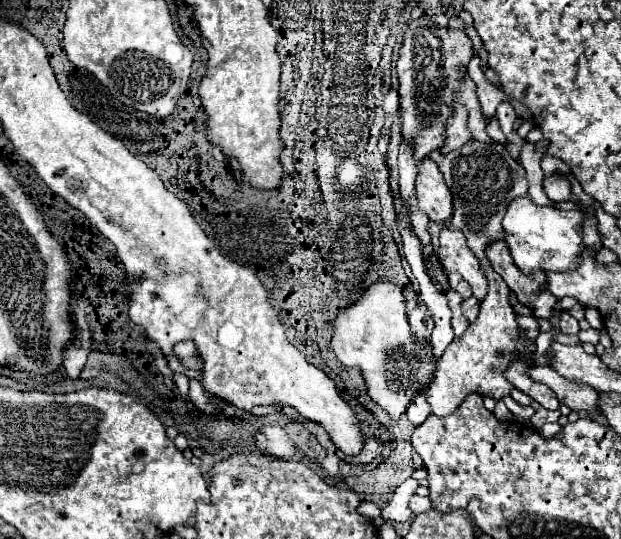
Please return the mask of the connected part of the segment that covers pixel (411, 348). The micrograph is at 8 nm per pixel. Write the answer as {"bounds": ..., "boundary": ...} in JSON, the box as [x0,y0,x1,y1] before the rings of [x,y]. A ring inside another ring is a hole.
{"bounds":[332,280,434,420],"boundary":[[[378,280],[366,294],[350,308],[342,310],[334,320],[332,348],[344,366],[356,366],[362,370],[368,396],[378,402],[392,420],[408,408],[410,398],[428,386],[434,374],[430,364],[432,346],[430,342],[418,342],[408,326],[406,304],[402,290],[388,280]]]}

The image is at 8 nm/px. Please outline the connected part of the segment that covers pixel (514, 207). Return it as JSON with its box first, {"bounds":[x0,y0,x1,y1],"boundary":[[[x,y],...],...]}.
{"bounds":[504,196,584,274],"boundary":[[[530,196],[516,198],[510,202],[508,212],[504,216],[504,230],[506,230],[506,244],[510,256],[516,266],[524,274],[534,270],[542,272],[568,272],[576,270],[584,252],[582,240],[582,212],[578,210],[558,210],[554,206],[536,206]]]}

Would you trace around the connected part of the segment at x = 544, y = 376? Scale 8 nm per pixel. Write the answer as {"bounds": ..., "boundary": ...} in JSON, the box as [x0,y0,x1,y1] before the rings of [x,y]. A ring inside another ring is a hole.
{"bounds":[528,366,600,414],"boundary":[[[534,366],[528,372],[536,382],[542,382],[546,386],[550,386],[558,400],[562,404],[566,404],[570,410],[576,410],[580,414],[592,414],[598,412],[600,406],[600,394],[596,390],[592,390],[590,386],[580,386],[572,380],[562,378],[560,374],[556,374],[556,370],[552,370],[550,366]]]}

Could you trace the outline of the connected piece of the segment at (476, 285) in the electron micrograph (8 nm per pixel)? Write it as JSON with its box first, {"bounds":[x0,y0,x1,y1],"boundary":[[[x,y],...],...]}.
{"bounds":[440,228,486,300],"boundary":[[[444,228],[440,232],[440,264],[444,266],[446,274],[458,272],[470,286],[478,300],[486,298],[486,278],[480,270],[478,258],[468,250],[466,238],[460,230]]]}

